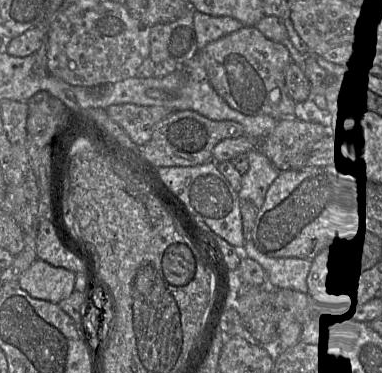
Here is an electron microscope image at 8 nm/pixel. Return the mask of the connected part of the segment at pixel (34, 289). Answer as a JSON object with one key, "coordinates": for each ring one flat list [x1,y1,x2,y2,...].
{"coordinates":[[35,259,18,283,31,297,58,304,74,290,76,273]]}

